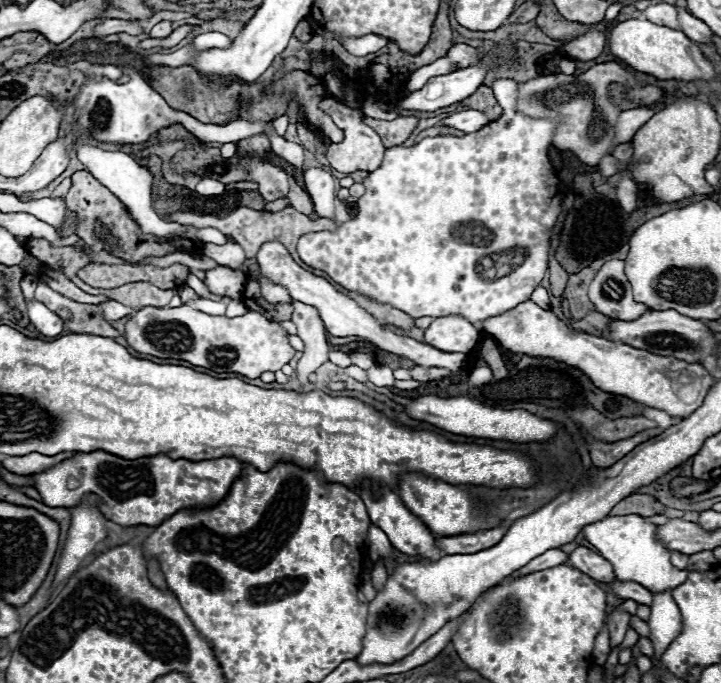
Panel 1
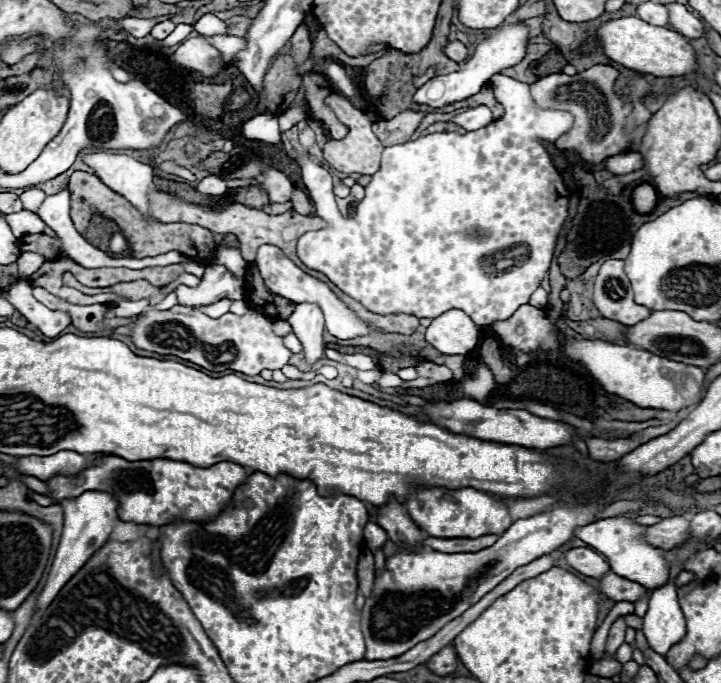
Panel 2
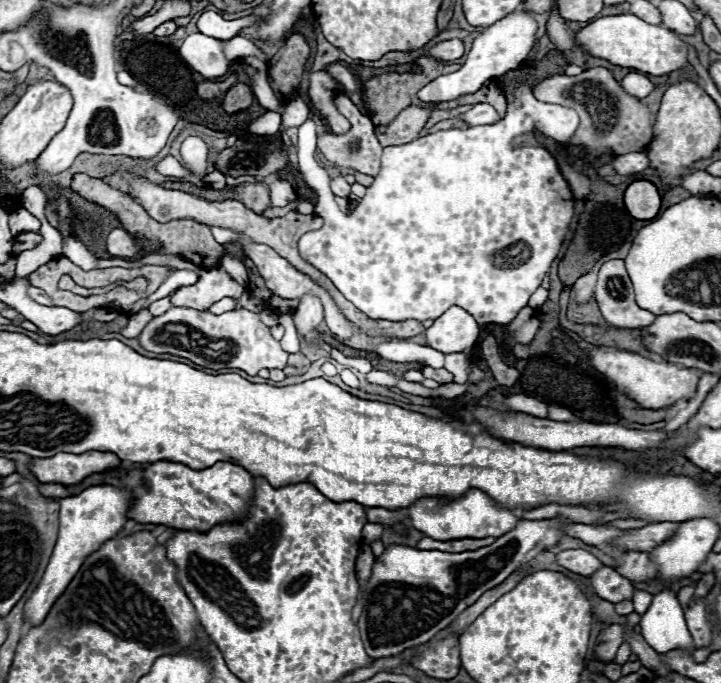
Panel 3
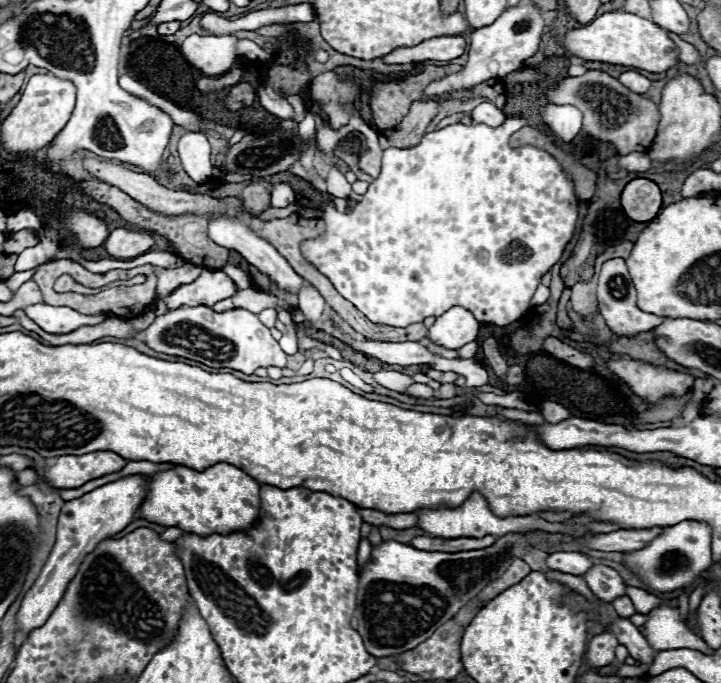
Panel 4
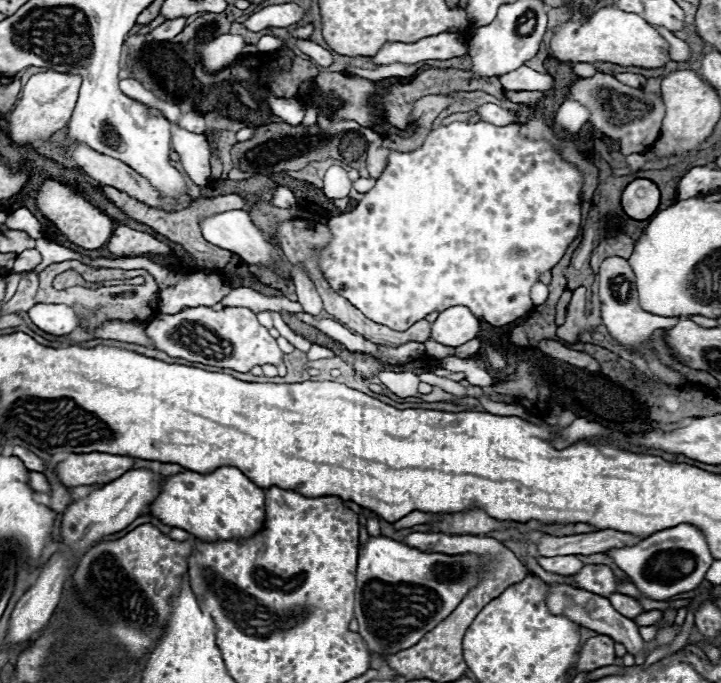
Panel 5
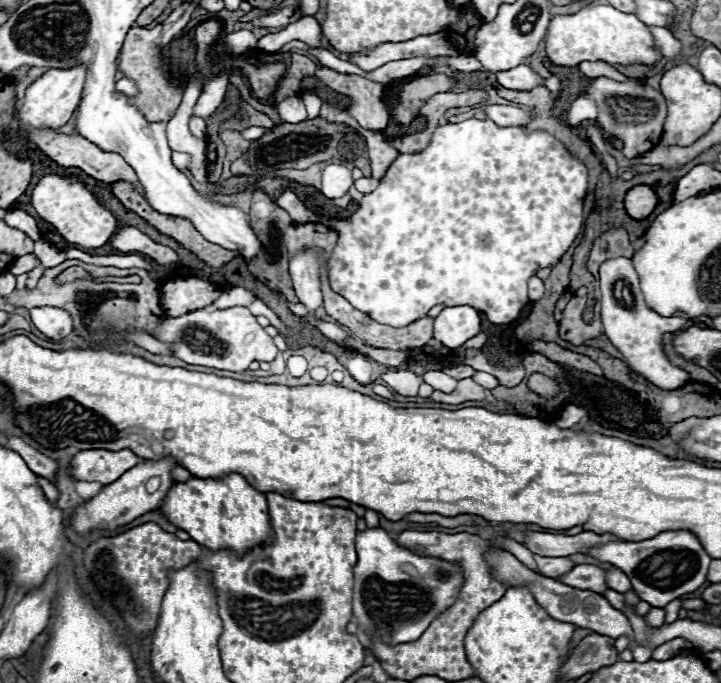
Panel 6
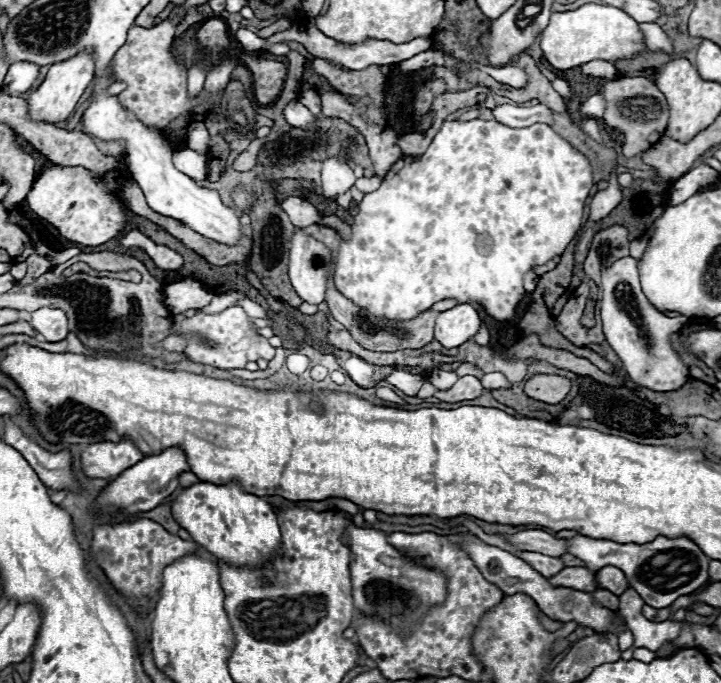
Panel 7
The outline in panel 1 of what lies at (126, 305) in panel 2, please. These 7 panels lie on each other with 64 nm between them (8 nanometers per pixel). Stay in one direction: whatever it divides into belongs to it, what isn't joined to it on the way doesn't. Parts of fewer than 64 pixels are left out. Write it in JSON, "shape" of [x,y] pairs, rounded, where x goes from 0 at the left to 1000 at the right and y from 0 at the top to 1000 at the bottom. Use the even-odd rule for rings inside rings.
{"shape":[[[161,439],[141,442],[139,448],[141,448],[141,454],[144,454],[144,466],[147,466],[150,471],[155,471],[155,469],[166,469],[169,463],[180,463],[180,460],[186,460],[186,457],[191,454],[191,451],[183,451],[183,448],[166,445],[166,442],[161,442]]]}

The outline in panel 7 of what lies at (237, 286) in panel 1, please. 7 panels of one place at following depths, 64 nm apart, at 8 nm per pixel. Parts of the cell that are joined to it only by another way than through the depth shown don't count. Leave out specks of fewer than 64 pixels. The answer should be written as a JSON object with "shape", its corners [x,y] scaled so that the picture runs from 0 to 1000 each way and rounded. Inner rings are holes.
{"shape":[[[252,410],[252,413],[233,416],[227,422],[227,433],[230,433],[233,454],[239,460],[250,460],[250,457],[258,457],[258,454],[277,454],[277,451],[288,448],[297,430],[288,428],[280,419],[280,413]]]}

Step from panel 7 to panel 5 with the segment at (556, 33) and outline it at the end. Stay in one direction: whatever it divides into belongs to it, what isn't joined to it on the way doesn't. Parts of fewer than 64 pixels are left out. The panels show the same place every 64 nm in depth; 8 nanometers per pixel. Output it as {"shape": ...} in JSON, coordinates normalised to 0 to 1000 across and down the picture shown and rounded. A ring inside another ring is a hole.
{"shape":[[[838,9],[807,20],[802,26],[777,32],[768,41],[763,59],[763,76],[777,91],[849,91],[860,97],[888,97],[888,100],[915,100],[926,85],[926,64],[915,50],[885,20],[863,18],[854,9]]]}

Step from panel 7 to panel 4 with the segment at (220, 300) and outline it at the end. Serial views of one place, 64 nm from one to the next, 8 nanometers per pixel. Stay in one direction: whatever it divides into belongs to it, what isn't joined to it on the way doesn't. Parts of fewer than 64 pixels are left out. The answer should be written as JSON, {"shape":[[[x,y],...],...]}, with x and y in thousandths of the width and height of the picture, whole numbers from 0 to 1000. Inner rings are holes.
{"shape":[[[336,422],[336,425],[330,425],[322,433],[322,442],[325,442],[327,451],[341,451],[341,454],[347,454],[352,460],[361,460],[369,451],[380,451],[383,457],[388,457],[388,454],[399,454],[399,457],[413,454],[411,448],[399,448],[394,439],[388,439],[383,433],[366,430],[366,428],[352,425],[352,422]]]}

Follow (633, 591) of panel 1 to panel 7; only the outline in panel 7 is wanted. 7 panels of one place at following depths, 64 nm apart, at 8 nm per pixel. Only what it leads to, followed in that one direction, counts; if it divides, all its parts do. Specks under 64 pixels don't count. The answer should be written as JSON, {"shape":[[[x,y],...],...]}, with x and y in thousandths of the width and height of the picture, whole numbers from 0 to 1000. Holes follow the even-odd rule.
{"shape":[[[796,829],[796,832],[782,832],[774,840],[763,843],[760,852],[766,858],[785,858],[785,861],[796,861],[796,864],[813,864],[813,867],[824,867],[829,864],[829,852],[827,852],[827,840],[821,840],[816,832],[810,829]]]}

